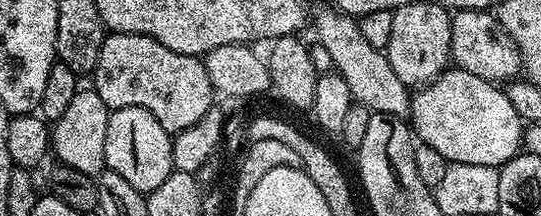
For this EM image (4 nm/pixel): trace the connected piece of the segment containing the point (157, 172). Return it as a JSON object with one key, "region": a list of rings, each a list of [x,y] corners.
{"region":[[[119,108],[110,113],[107,120],[107,140],[103,143],[105,165],[108,169],[119,172],[123,180],[128,180],[139,192],[148,195],[167,176],[171,176],[173,169],[173,139],[147,112],[147,108]]]}

